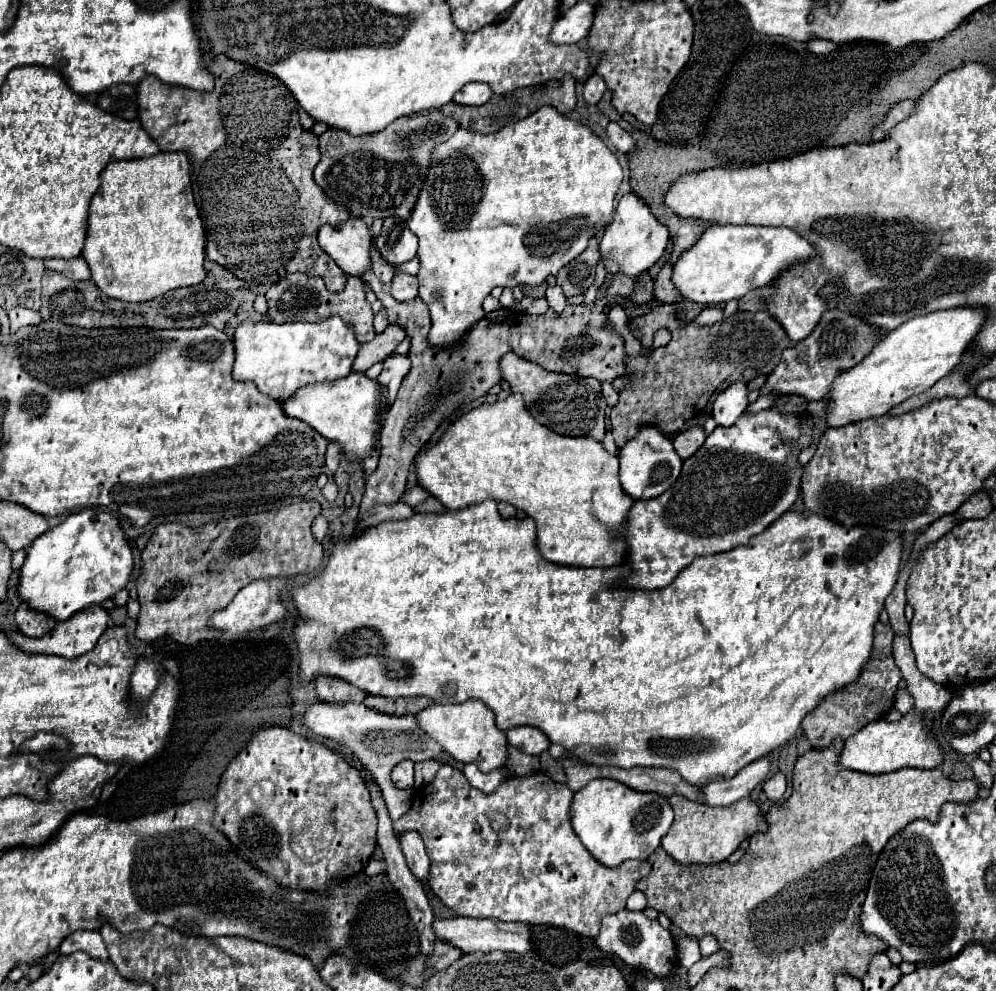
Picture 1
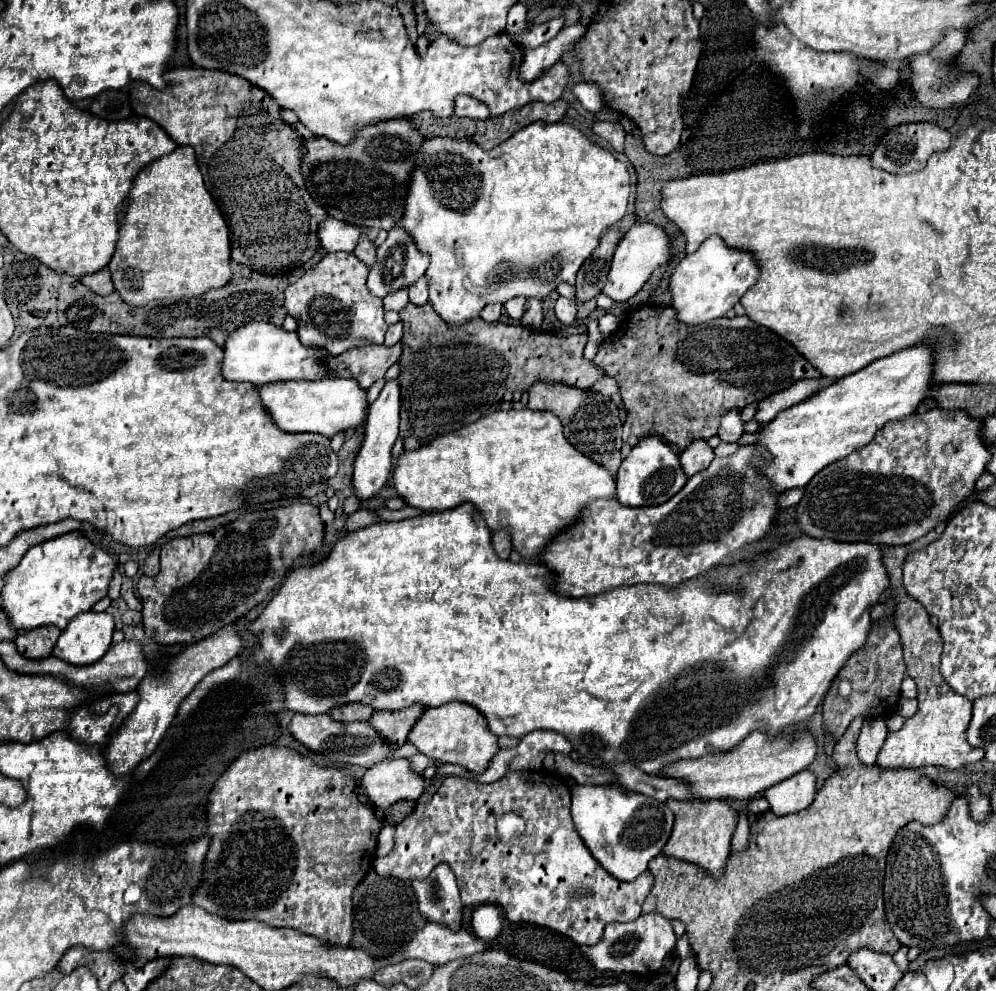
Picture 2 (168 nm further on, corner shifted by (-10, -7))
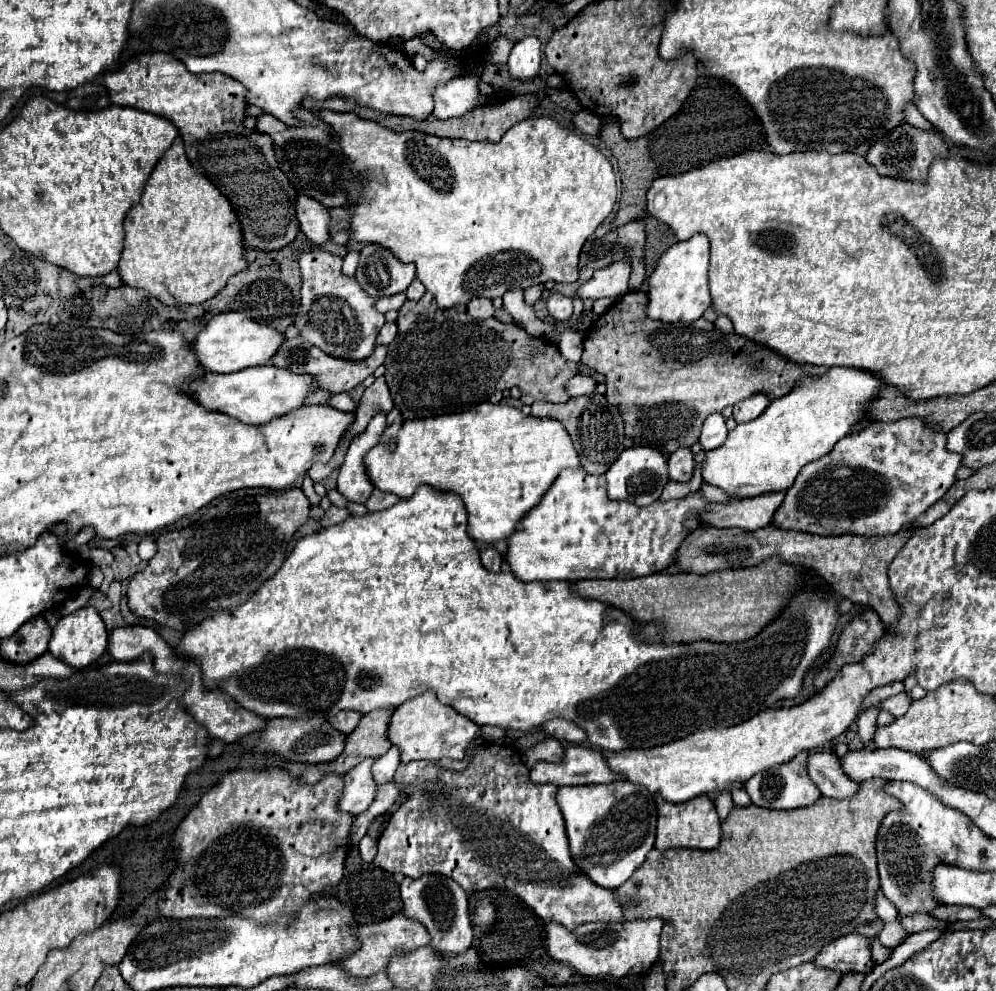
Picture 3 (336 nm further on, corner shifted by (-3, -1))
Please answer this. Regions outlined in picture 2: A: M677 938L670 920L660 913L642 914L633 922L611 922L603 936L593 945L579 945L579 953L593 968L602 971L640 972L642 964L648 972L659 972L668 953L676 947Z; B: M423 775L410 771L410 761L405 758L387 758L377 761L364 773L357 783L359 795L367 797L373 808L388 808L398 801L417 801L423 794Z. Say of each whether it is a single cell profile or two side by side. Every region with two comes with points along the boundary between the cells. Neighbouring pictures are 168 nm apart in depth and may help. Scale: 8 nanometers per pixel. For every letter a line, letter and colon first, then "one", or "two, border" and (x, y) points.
A: one
B: one

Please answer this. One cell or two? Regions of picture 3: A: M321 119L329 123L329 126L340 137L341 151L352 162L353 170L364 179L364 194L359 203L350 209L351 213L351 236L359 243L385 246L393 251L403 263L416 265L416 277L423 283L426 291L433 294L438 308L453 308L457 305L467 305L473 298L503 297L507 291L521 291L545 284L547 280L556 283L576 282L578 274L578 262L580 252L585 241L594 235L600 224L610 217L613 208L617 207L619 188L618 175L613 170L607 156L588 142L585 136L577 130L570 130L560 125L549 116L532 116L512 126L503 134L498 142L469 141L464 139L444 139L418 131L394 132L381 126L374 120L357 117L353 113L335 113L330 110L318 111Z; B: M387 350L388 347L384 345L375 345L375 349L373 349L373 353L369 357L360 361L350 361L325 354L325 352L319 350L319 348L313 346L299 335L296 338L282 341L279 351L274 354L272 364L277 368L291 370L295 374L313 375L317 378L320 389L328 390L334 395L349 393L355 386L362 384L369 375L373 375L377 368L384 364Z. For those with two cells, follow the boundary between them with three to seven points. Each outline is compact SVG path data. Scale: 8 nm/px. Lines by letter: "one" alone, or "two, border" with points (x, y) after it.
A: one
B: one

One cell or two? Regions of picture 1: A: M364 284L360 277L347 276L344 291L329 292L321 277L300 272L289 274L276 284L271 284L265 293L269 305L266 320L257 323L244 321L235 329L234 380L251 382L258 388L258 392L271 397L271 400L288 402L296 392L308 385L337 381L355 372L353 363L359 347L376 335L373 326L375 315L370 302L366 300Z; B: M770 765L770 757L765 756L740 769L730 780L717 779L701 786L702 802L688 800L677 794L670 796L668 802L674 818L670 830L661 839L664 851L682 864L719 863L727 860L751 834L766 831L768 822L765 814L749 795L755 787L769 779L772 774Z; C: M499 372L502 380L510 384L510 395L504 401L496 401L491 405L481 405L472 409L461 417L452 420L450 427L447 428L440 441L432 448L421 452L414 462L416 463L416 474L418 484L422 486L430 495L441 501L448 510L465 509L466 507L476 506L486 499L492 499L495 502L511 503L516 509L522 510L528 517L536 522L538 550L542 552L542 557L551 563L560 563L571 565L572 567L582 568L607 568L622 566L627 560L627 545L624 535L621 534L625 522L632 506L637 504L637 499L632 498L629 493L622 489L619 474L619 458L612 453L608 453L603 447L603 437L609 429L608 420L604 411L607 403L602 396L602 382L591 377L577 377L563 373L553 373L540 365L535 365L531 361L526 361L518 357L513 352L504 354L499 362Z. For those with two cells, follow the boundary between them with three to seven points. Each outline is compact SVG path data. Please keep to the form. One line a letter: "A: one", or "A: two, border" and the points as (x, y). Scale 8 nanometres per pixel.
A: two, border (266, 319), (278, 323), (317, 321), (337, 314), (353, 327), (353, 333), (361, 343)
B: two, border (748, 798), (744, 797), (730, 804), (718, 806), (702, 802)
C: two, border (512, 394), (517, 393), (529, 414), (547, 428), (559, 434), (590, 436), (601, 442)

